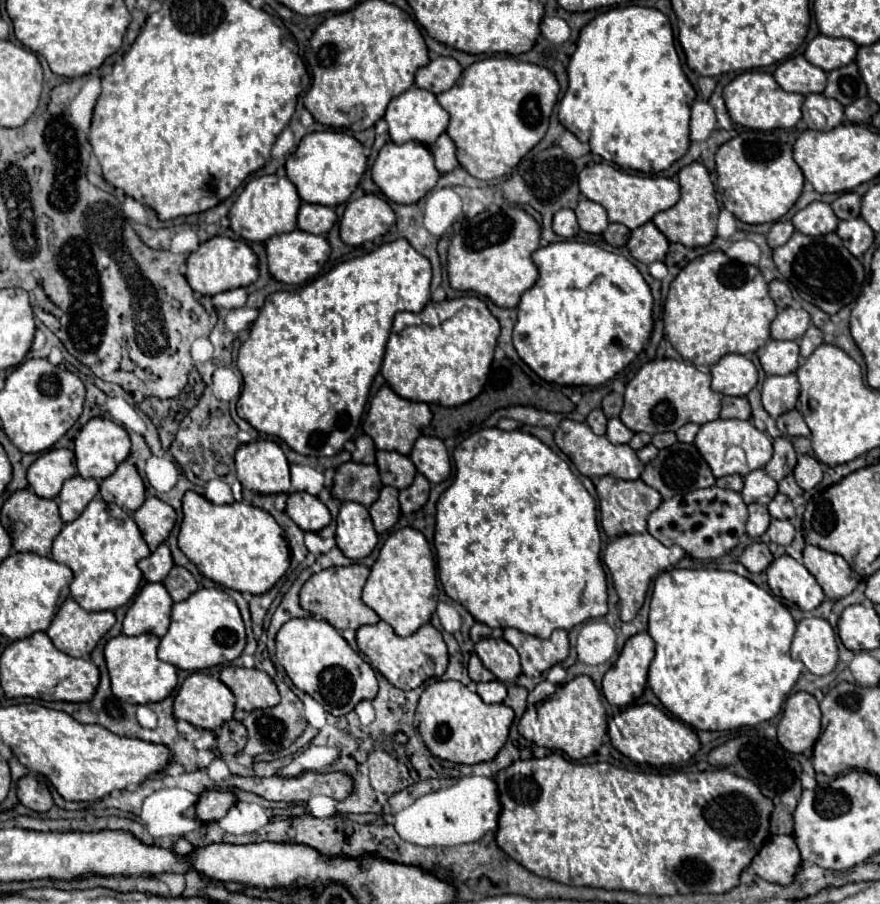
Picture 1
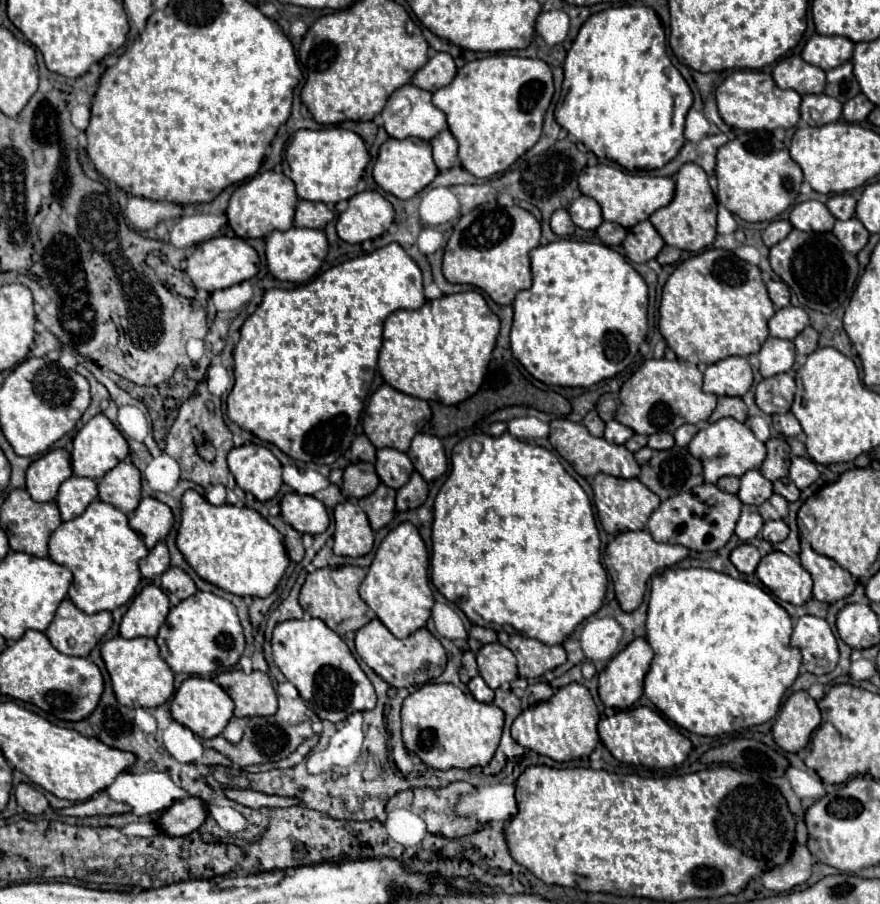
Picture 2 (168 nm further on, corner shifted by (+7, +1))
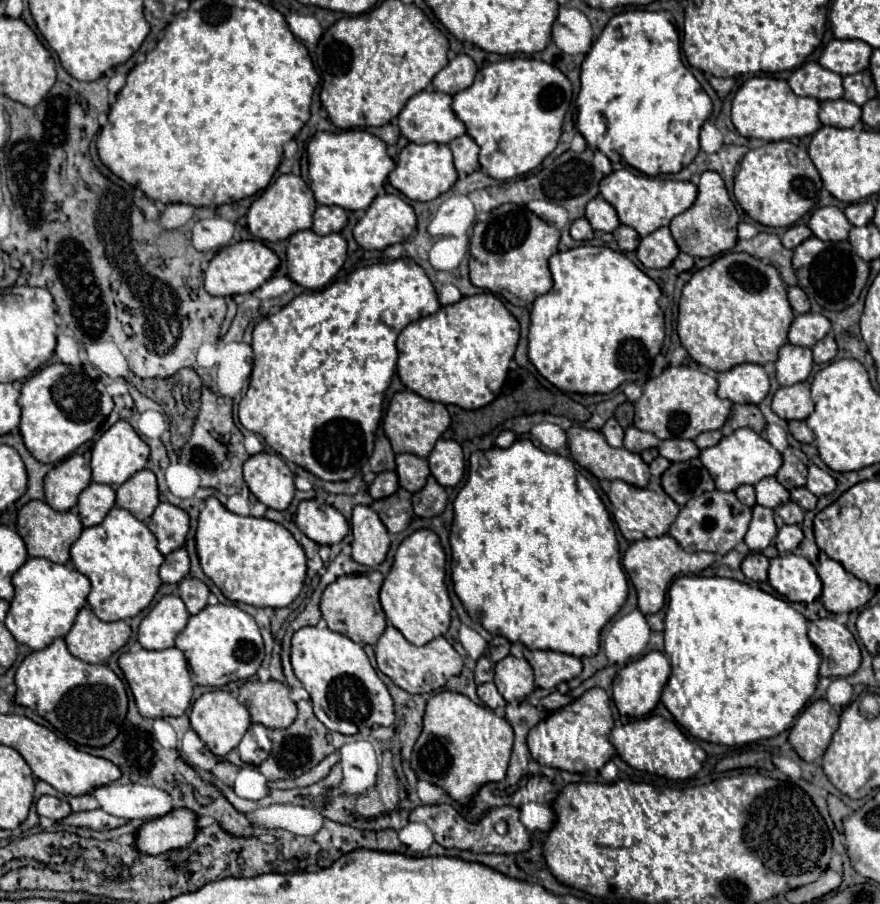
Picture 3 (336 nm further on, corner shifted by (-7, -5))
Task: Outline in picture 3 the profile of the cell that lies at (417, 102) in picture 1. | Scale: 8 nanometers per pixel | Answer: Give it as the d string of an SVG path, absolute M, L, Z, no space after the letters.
M422 90L406 102L406 106L398 114L398 126L400 126L400 132L414 144L426 144L426 142L448 144L450 140L466 132L464 124L452 112L452 98L448 94L430 92L430 90Z

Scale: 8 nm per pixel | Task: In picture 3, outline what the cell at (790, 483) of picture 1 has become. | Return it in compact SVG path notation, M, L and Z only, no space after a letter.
M794 488L794 490L790 490L790 500L796 502L798 506L802 506L804 510L814 510L818 498L808 488Z

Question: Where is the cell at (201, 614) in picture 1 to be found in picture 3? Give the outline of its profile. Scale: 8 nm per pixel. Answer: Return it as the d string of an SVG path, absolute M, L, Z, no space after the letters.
M234 604L206 606L190 616L186 628L176 638L176 648L184 652L190 664L192 682L214 688L252 678L264 660L264 644L254 618Z

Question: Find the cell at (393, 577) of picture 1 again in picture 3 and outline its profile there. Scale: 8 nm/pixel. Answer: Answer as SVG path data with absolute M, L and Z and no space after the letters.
M416 530L396 550L394 564L384 578L380 590L380 604L386 618L404 634L404 638L414 646L424 646L426 642L444 636L450 626L450 596L444 584L446 556L440 546L438 536L432 530Z

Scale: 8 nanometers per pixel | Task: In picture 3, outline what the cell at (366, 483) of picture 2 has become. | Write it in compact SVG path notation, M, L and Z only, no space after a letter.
M380 472L380 474L376 474L374 482L368 486L368 494L374 500L386 498L386 496L394 494L396 490L398 490L398 476L396 476L396 472Z

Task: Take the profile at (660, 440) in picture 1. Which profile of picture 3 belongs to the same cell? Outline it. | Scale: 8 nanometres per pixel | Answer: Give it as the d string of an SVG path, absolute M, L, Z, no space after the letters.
M682 438L664 440L658 450L660 450L660 456L664 456L670 462L684 462L684 460L696 458L700 454L700 450L696 448L696 444L692 440L682 440Z

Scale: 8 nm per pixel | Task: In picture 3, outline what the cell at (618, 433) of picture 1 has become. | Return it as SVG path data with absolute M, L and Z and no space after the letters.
M634 426L626 428L626 434L624 434L624 448L626 448L626 450L640 454L642 450L654 448L654 446L658 446L658 444L660 444L660 440L658 440L654 434L642 432L642 430L634 428Z

